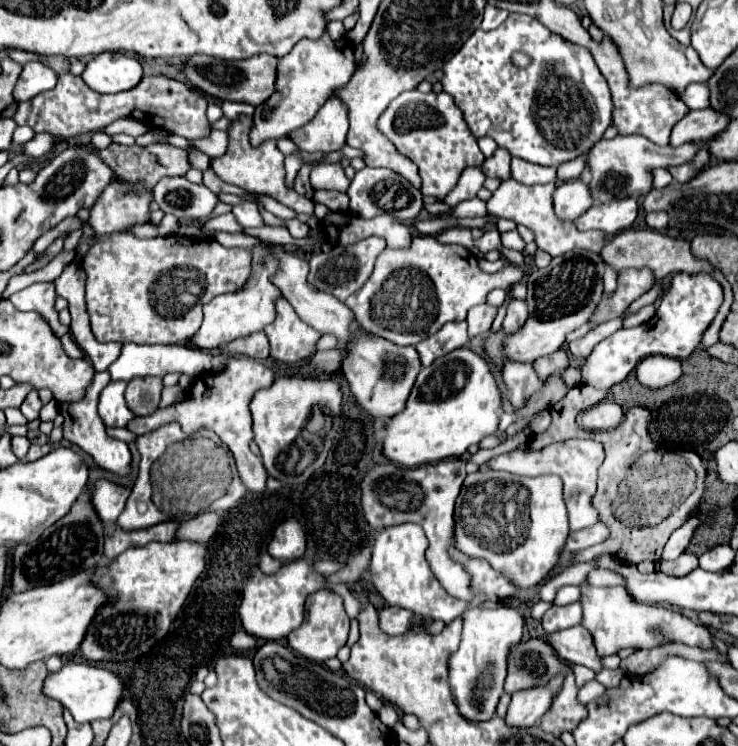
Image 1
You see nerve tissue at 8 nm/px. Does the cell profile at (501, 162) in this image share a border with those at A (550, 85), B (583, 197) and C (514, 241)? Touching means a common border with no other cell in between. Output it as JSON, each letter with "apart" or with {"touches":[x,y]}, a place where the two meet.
{"A":{"touches":[505,150]},"B":"apart","C":"apart"}

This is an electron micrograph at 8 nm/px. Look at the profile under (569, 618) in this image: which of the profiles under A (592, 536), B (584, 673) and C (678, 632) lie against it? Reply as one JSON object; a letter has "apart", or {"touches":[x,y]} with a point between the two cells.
{"A":"apart","B":"apart","C":{"touches":[581,612]}}

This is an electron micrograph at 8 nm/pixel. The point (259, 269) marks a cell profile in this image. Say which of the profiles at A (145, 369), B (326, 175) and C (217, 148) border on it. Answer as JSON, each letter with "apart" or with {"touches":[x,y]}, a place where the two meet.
{"A":{"touches":[197,347]},"B":"apart","C":"apart"}

